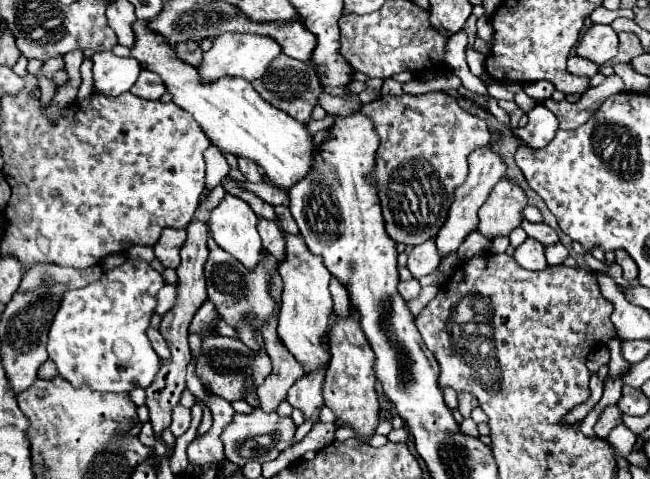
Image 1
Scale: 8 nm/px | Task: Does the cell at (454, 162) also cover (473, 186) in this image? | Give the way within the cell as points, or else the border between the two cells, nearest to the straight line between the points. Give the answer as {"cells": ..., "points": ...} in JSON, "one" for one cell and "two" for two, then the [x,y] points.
{"cells":"two","points":[[434,239],[447,221],[448,211],[453,203],[455,190],[467,179],[467,156],[477,148],[492,144]]}

